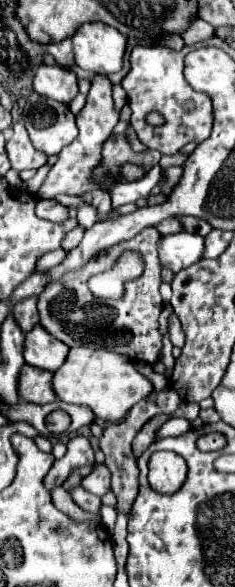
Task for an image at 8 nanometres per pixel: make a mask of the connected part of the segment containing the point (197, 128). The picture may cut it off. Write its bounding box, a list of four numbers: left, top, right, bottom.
[122,46,212,154]

